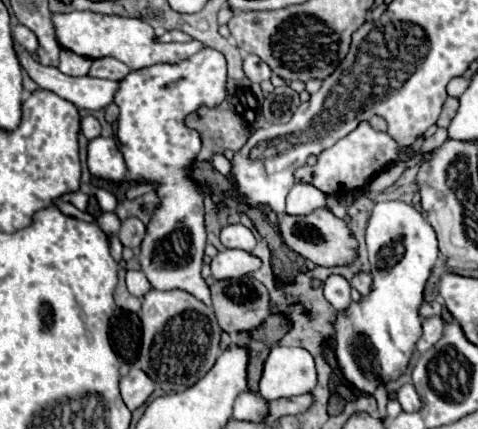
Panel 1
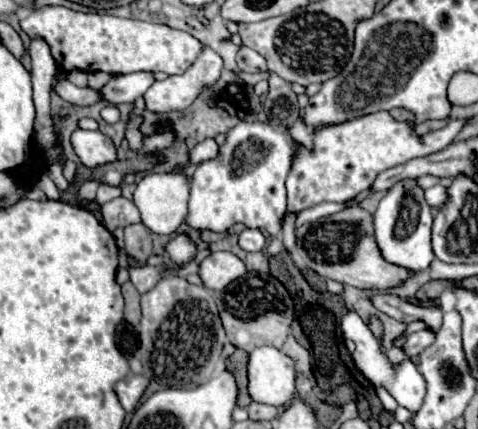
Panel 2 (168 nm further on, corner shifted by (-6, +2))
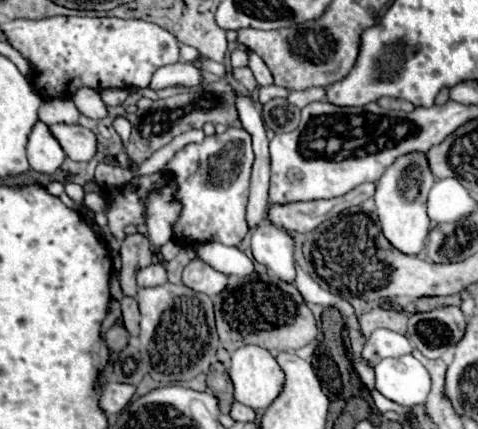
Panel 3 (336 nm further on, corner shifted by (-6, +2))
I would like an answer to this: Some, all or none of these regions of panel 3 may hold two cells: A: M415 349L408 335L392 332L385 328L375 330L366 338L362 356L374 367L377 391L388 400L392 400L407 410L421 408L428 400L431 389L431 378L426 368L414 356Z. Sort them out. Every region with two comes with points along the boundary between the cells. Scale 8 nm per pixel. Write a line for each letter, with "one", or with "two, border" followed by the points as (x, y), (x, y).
A: two, border (413, 354), (406, 353), (383, 357), (373, 366)

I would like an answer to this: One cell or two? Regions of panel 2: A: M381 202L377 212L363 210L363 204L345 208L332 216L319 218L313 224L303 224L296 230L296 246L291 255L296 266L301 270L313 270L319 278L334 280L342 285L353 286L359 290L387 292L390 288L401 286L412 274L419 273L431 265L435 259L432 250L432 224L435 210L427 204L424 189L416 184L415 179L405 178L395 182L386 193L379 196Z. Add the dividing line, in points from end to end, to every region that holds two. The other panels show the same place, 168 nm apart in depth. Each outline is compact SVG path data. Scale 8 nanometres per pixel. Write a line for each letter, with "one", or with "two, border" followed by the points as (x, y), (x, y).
A: two, border (372, 212), (373, 233), (380, 254), (384, 259), (403, 266), (412, 273)

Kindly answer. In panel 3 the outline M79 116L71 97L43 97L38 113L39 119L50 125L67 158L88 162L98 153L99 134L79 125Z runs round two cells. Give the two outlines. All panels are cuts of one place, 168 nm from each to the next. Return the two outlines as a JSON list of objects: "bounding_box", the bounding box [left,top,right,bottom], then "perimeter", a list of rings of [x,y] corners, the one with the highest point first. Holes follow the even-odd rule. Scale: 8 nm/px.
[{"bounding_box":[38,97,80,124],"perimeter":[[[43,97],[38,117],[45,124],[78,124],[80,112],[71,97]]]},{"bounding_box":[50,124,99,162],"perimeter":[[[52,124],[50,128],[72,161],[88,162],[98,153],[99,134],[95,134],[93,128],[79,124]]]}]

